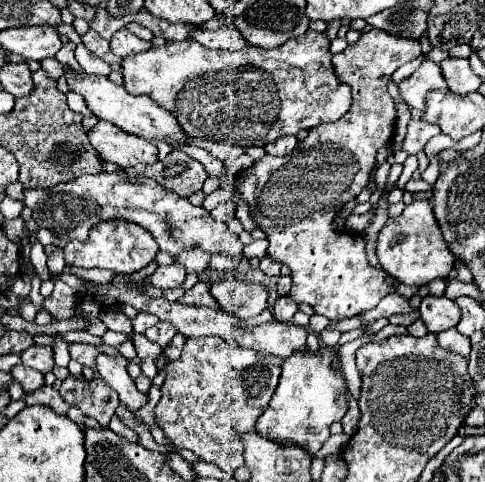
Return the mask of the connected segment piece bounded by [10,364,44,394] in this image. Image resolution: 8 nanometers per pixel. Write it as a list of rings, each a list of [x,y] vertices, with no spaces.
[[[24,364],[14,366],[10,374],[12,374],[14,380],[18,380],[22,384],[22,388],[24,388],[26,394],[38,390],[40,386],[44,386],[44,374],[40,374],[38,370],[32,370],[32,368],[24,366]]]

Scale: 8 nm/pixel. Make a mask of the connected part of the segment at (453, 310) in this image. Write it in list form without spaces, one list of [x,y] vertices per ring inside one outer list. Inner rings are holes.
[[[426,296],[420,304],[420,318],[428,332],[438,334],[460,322],[460,308],[446,296]]]

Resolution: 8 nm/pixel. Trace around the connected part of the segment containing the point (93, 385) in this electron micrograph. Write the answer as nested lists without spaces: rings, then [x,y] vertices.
[[[68,376],[62,384],[64,384],[64,392],[60,388],[60,396],[70,406],[78,406],[84,412],[84,416],[90,416],[98,420],[102,426],[108,426],[120,400],[116,398],[116,392],[102,378],[84,382],[84,378],[76,380]]]

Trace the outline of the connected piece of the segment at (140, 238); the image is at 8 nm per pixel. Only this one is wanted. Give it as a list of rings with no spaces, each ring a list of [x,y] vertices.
[[[100,222],[90,230],[86,242],[68,242],[64,246],[64,258],[72,266],[80,268],[108,268],[118,274],[132,274],[148,266],[158,252],[156,240],[152,234],[144,232],[142,226],[130,222]]]

